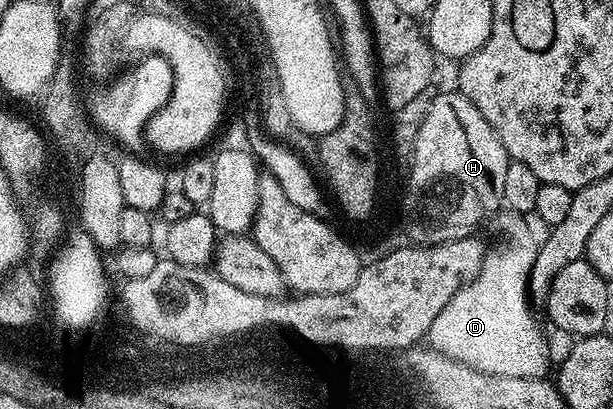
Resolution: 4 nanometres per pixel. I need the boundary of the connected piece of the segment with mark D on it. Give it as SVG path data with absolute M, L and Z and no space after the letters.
M510 210L498 213L494 221L495 228L504 236L496 248L492 247L483 259L481 270L466 284L453 298L449 298L449 304L437 318L433 318L433 326L427 332L426 343L434 351L445 354L465 366L469 366L478 372L485 374L501 374L509 378L529 378L530 380L542 380L547 373L547 344L535 325L535 316L531 313L532 301L527 295L527 283L533 266L533 258L537 247L537 240L531 237L527 224L522 215Z

